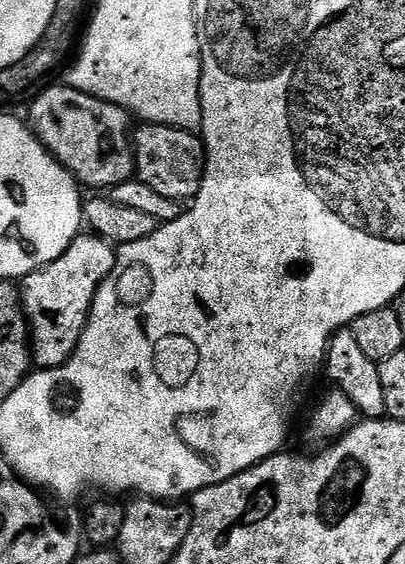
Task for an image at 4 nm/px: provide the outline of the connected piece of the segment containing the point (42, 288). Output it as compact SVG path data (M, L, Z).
M81 233L61 257L21 280L23 311L31 333L31 357L39 369L63 367L75 352L99 286L113 269L116 248L94 233Z

